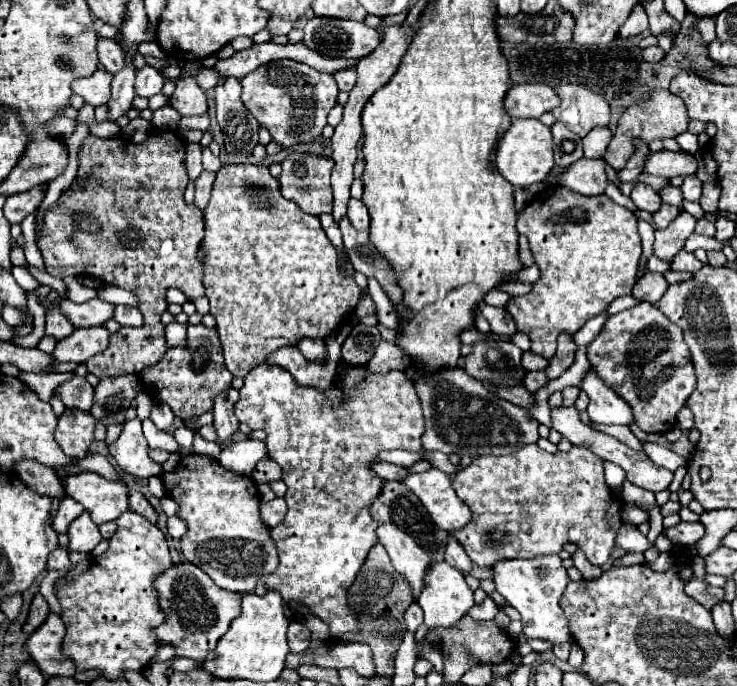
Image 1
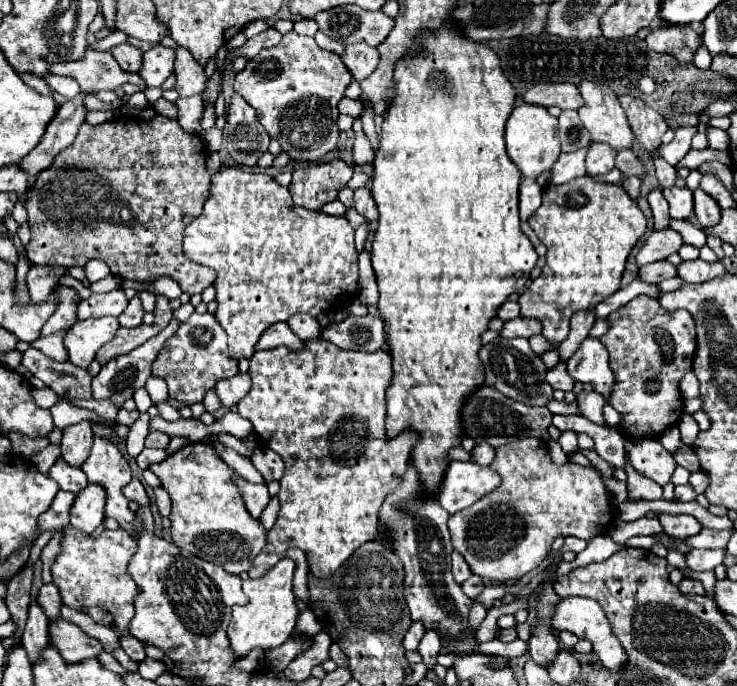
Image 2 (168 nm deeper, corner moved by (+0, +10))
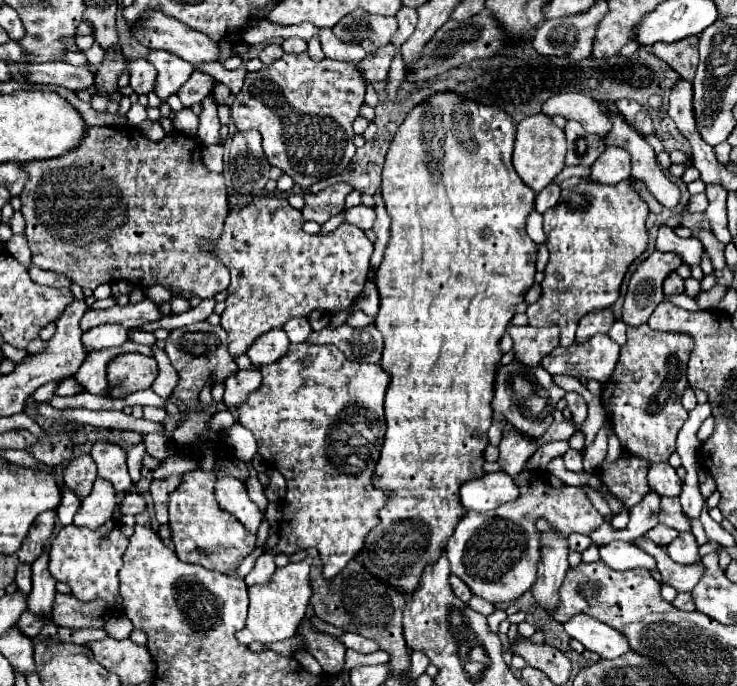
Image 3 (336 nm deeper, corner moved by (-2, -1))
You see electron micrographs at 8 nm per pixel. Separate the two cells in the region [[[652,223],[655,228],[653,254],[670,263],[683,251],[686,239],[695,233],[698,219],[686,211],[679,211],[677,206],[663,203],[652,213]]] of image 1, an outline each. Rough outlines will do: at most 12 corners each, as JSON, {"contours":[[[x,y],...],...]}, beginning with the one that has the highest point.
{"contours":[[[661,204],[652,213],[655,231],[667,228],[681,211],[677,206]],[[686,211],[655,231],[653,254],[670,263],[695,233]]]}

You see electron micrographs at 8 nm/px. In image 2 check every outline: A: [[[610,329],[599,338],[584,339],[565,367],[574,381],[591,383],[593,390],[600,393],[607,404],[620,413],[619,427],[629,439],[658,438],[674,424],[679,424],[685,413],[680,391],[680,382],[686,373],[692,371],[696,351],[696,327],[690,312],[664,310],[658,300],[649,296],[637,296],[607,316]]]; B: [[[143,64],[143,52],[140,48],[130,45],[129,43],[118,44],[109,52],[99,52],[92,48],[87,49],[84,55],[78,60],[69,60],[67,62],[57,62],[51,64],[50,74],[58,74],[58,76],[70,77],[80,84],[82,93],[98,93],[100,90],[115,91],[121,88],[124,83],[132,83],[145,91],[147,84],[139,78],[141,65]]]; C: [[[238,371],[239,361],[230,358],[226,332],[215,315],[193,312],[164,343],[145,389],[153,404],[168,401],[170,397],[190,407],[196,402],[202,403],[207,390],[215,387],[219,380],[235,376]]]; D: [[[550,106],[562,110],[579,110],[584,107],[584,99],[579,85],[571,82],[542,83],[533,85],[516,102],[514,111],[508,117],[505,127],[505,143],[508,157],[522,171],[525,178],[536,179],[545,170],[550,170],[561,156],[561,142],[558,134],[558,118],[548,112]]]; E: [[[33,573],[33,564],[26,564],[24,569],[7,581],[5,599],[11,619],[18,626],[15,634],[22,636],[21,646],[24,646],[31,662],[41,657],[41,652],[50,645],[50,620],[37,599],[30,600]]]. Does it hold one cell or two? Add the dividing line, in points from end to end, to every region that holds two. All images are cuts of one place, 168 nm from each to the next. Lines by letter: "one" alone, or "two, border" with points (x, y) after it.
A: two, border (601, 337), (600, 340), (608, 353), (608, 365), (614, 381), (606, 399)
B: two, border (111, 51), (115, 61), (125, 71), (138, 74)
C: two, border (153, 375), (160, 376), (166, 382), (169, 396)
D: two, border (519, 101), (543, 105), (547, 109)
E: two, border (31, 601), (28, 604), (21, 634)

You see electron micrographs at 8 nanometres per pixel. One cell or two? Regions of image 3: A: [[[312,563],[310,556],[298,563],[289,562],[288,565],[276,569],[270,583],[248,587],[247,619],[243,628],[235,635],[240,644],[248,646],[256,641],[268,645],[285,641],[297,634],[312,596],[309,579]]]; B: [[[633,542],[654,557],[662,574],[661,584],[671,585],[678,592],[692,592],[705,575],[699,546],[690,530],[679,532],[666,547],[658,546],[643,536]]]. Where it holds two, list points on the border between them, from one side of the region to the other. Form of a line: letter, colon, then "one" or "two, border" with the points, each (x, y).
A: one
B: two, border (666, 547), (666, 553), (677, 562), (691, 563), (700, 561)

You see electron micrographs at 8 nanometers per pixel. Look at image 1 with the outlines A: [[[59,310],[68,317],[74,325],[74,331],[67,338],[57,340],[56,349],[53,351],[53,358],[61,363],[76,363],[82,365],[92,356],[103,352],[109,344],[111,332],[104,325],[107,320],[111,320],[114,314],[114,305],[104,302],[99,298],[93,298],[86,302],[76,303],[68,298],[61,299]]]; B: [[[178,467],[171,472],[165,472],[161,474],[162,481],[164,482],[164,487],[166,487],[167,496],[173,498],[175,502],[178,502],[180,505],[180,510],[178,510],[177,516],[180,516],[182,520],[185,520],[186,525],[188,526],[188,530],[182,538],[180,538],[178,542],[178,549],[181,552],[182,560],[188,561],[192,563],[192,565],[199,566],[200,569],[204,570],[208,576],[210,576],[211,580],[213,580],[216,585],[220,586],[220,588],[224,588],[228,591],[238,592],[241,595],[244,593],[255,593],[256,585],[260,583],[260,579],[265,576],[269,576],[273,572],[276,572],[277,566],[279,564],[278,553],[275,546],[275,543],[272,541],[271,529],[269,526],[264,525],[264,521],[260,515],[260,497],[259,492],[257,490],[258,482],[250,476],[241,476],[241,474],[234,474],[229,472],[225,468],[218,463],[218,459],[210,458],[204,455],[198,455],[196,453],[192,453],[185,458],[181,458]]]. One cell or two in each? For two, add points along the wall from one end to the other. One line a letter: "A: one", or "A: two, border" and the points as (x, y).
A: two, border (102, 325), (88, 326), (74, 327)
B: one

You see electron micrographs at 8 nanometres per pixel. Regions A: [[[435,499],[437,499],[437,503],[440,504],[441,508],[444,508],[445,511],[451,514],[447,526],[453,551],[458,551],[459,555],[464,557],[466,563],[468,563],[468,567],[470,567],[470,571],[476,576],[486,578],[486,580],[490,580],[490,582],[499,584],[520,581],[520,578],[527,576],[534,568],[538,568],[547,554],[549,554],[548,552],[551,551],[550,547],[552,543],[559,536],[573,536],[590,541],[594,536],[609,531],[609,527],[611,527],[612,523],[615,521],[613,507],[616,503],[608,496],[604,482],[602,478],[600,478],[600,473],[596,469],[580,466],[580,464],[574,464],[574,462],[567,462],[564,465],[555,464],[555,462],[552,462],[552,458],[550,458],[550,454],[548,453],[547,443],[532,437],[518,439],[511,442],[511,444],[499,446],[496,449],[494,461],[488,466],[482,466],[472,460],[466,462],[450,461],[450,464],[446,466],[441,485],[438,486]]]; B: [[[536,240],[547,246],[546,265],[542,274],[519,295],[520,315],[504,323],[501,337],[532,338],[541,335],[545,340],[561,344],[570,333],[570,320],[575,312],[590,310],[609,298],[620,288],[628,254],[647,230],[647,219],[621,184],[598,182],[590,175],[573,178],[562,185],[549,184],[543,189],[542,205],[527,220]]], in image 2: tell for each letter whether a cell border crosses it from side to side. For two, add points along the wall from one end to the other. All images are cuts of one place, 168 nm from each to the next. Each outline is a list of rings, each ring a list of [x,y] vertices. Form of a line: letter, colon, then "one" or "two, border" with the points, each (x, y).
A: two, border (488, 465), (500, 476), (500, 483), (469, 506), (451, 514)
B: two, border (520, 315), (535, 317), (542, 327), (541, 334)

